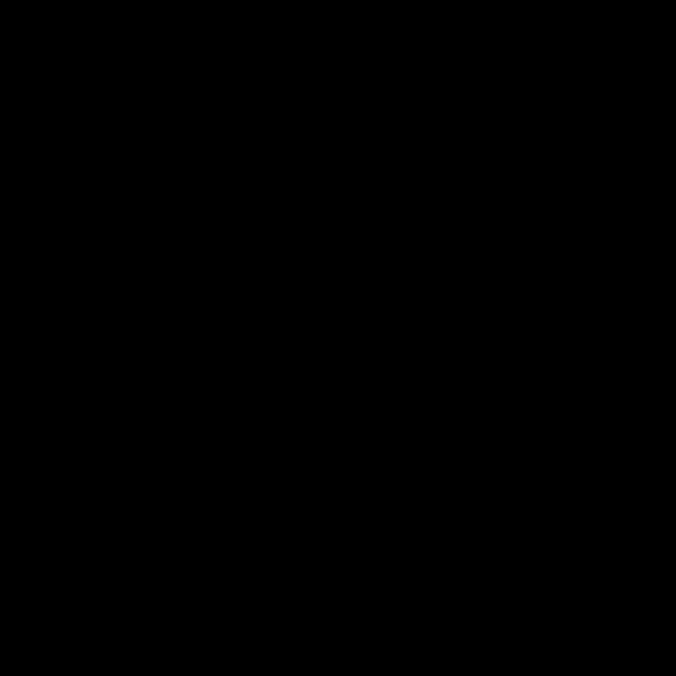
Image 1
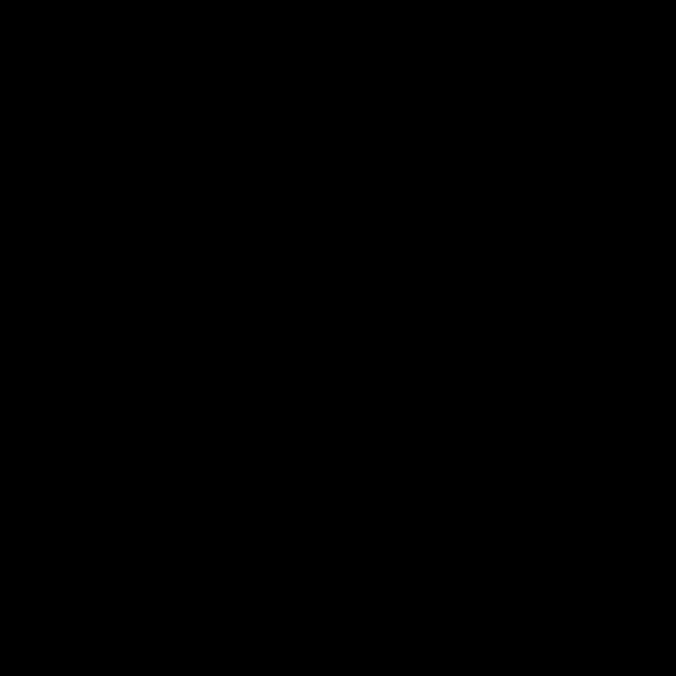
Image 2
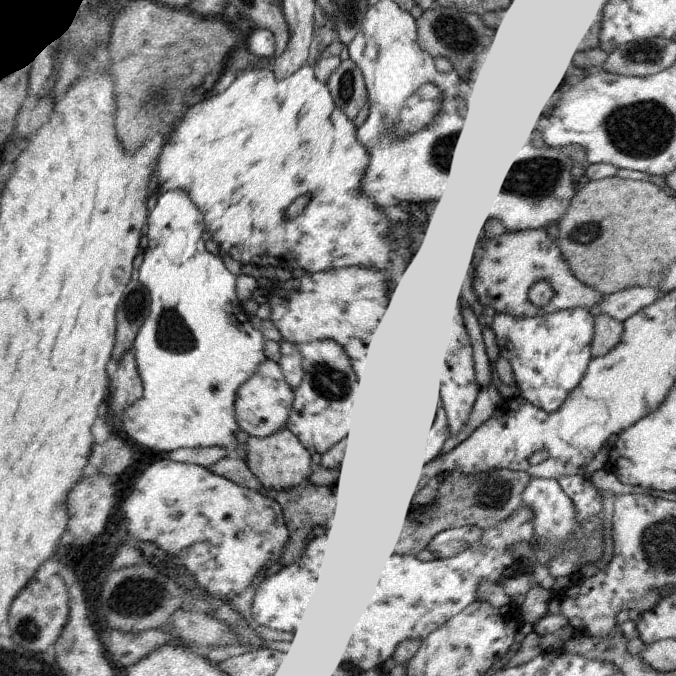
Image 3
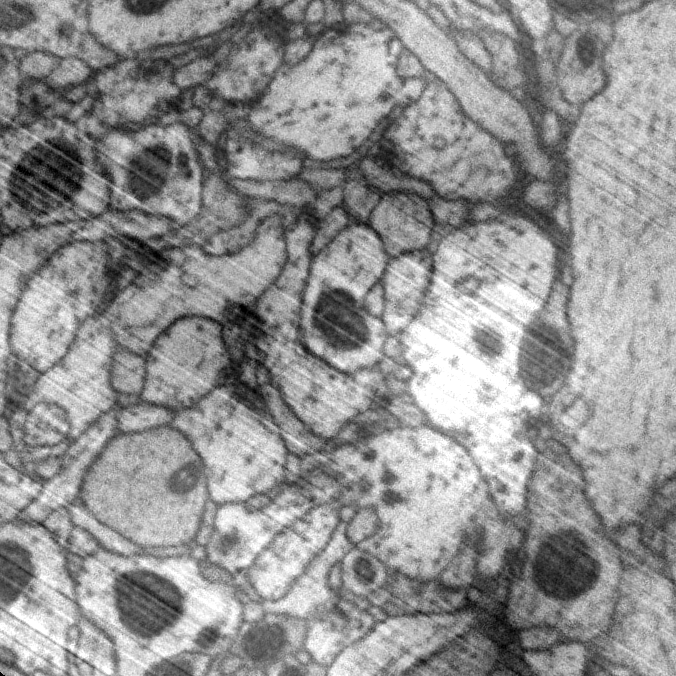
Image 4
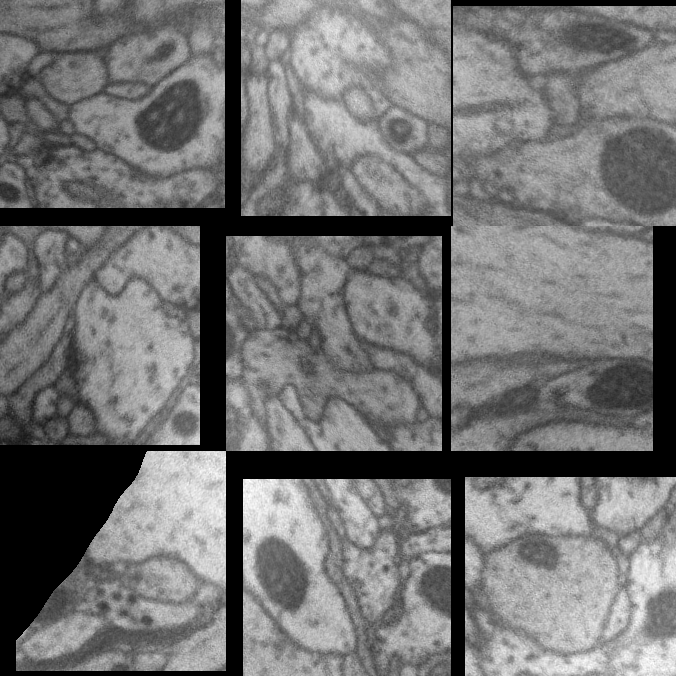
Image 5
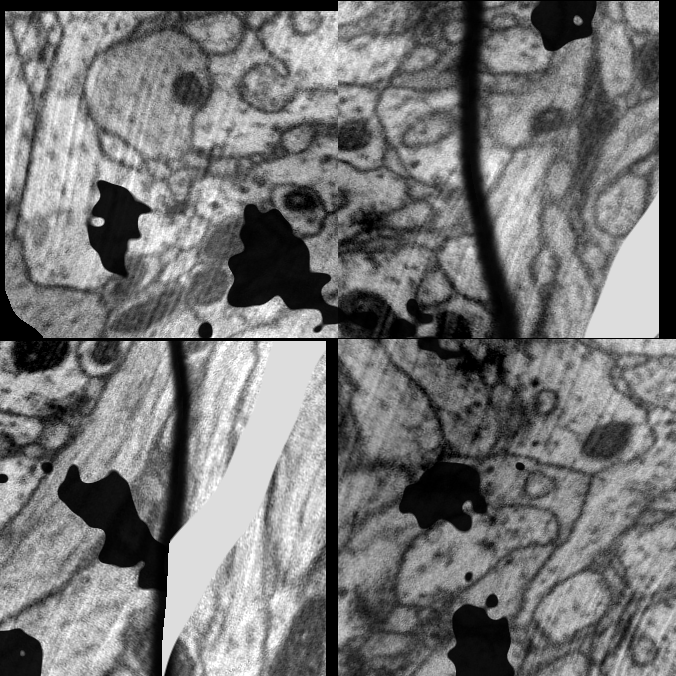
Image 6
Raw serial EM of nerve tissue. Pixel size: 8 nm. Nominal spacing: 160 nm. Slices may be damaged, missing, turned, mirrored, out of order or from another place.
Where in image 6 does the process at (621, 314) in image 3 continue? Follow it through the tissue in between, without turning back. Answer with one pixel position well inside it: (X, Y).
(214, 34)

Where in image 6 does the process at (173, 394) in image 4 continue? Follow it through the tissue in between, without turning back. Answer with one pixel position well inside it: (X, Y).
(568, 608)

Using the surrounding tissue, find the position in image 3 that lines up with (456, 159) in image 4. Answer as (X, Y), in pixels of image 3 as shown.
(210, 507)

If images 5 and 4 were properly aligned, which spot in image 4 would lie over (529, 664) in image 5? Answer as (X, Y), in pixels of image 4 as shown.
(85, 467)

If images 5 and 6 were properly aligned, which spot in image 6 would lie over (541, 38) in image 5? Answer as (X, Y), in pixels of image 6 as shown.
(301, 645)

